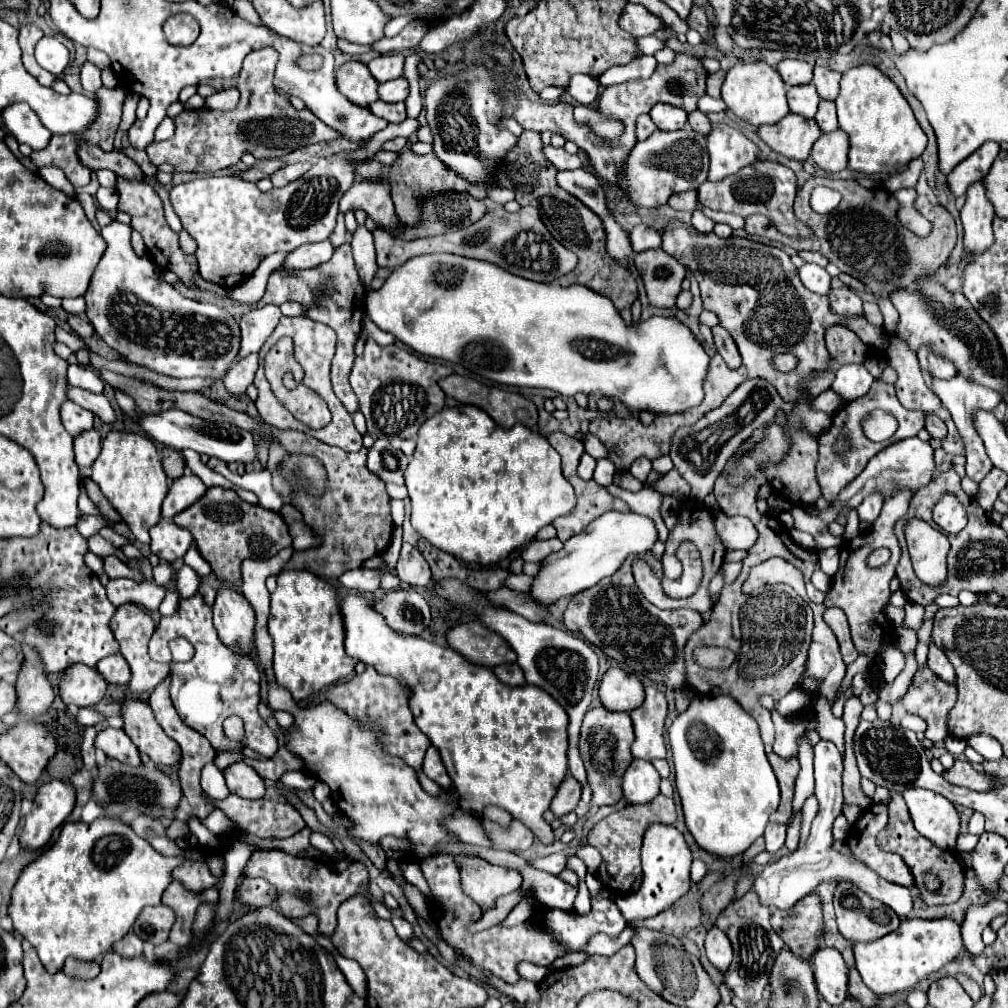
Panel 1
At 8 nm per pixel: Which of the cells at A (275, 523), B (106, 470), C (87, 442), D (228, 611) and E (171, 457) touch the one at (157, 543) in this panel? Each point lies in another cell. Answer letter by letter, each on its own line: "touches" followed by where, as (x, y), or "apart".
A: touches (185, 528)
B: touches (150, 528)
C: apart
D: apart
E: apart

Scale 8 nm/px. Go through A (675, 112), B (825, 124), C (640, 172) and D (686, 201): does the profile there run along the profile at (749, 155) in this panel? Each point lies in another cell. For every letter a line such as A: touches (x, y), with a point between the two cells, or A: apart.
A: apart
B: apart
C: touches (708, 157)
D: apart

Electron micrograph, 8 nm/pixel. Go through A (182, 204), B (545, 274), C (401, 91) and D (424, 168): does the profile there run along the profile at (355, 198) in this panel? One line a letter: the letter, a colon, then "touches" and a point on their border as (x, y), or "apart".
A: touches (342, 196)
B: touches (386, 231)
C: apart
D: touches (394, 206)

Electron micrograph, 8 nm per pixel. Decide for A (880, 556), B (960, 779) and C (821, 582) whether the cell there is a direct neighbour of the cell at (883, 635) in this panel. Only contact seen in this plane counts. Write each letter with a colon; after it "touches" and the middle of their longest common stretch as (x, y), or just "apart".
A: touches (872, 552)
B: apart
C: touches (830, 585)

